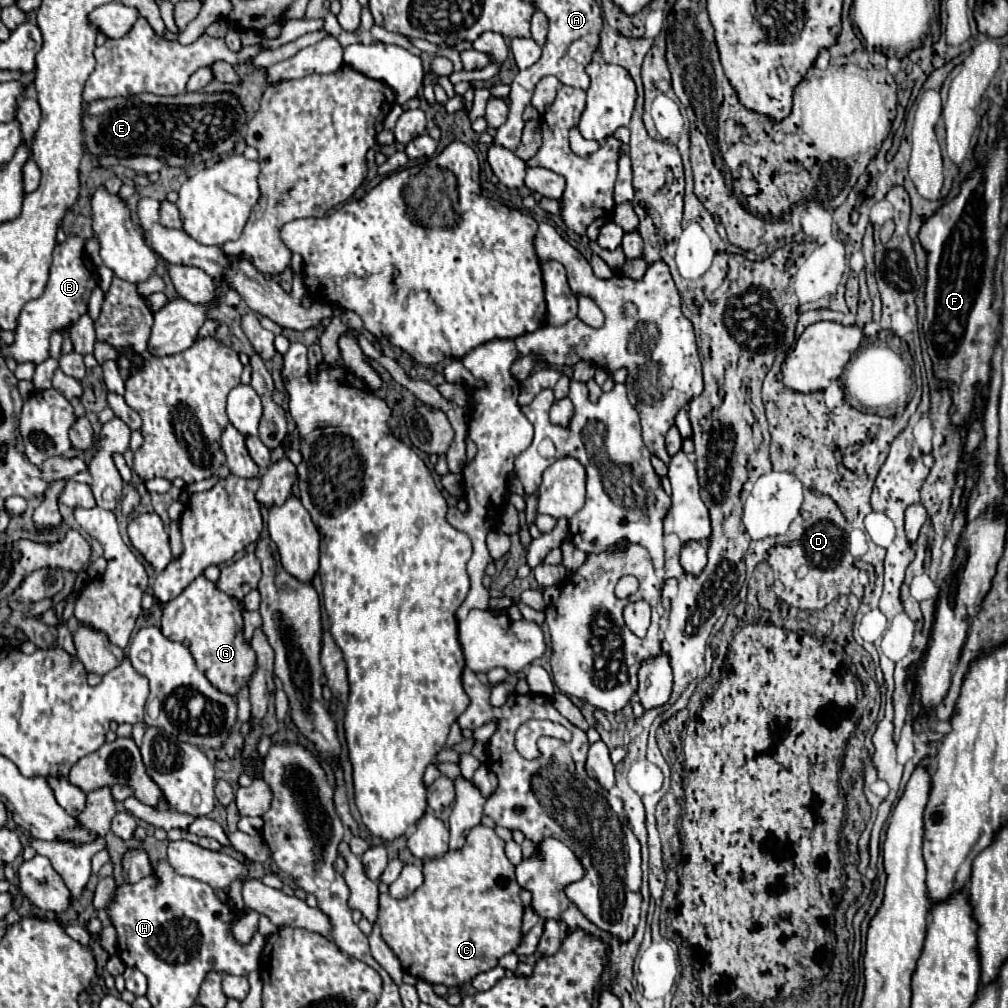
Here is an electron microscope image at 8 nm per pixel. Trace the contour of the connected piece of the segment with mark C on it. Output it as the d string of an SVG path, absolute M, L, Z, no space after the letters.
M484 825L472 829L466 837L466 845L456 853L448 851L440 861L426 861L424 883L414 895L400 901L382 893L378 899L380 937L396 953L402 969L412 977L448 988L471 982L478 973L496 967L504 953L512 953L516 949L522 935L522 913L520 885L514 877L514 865L504 855L504 841L494 833L494 829Z

